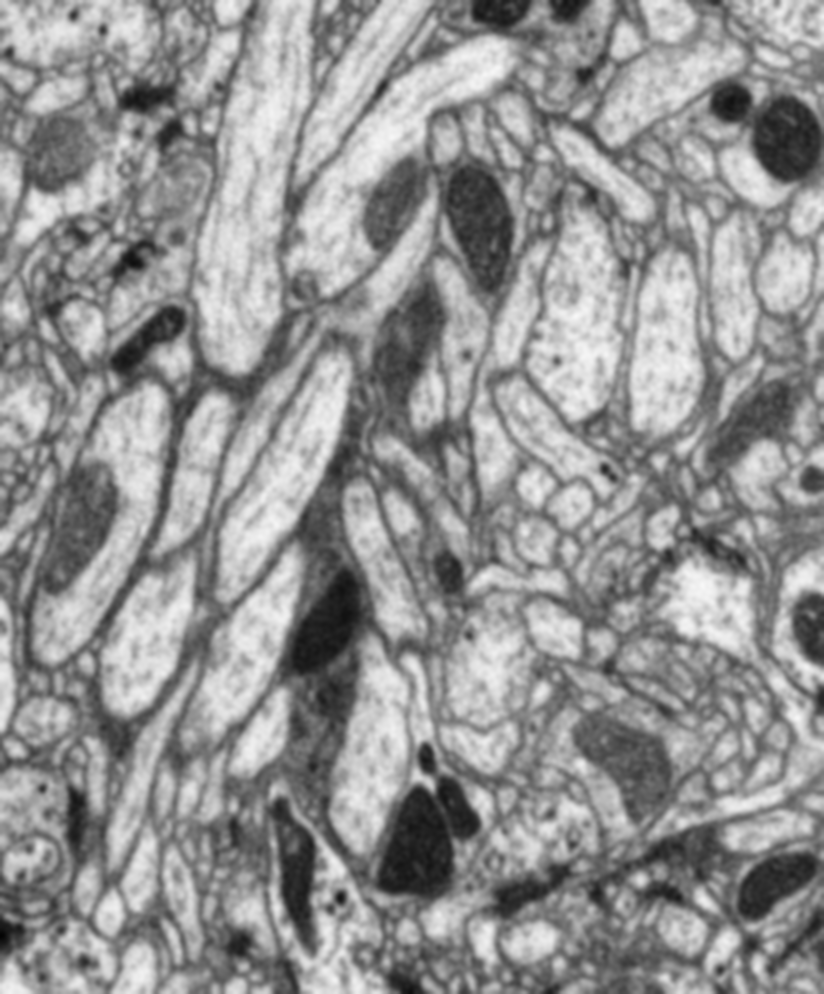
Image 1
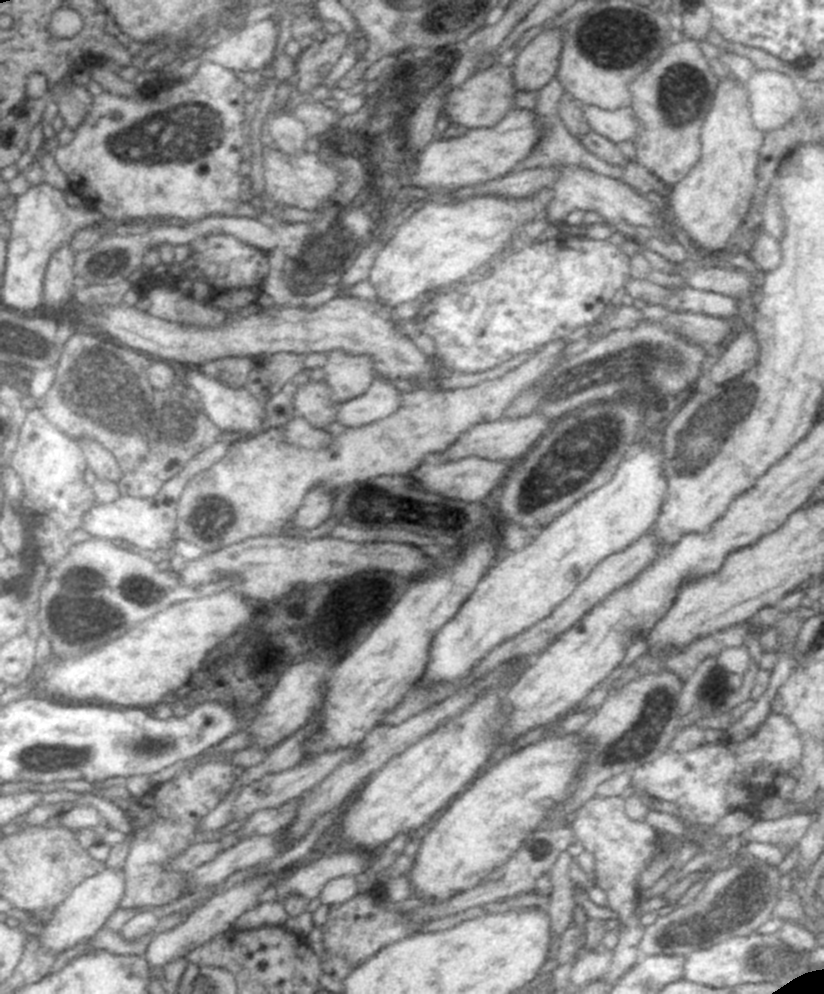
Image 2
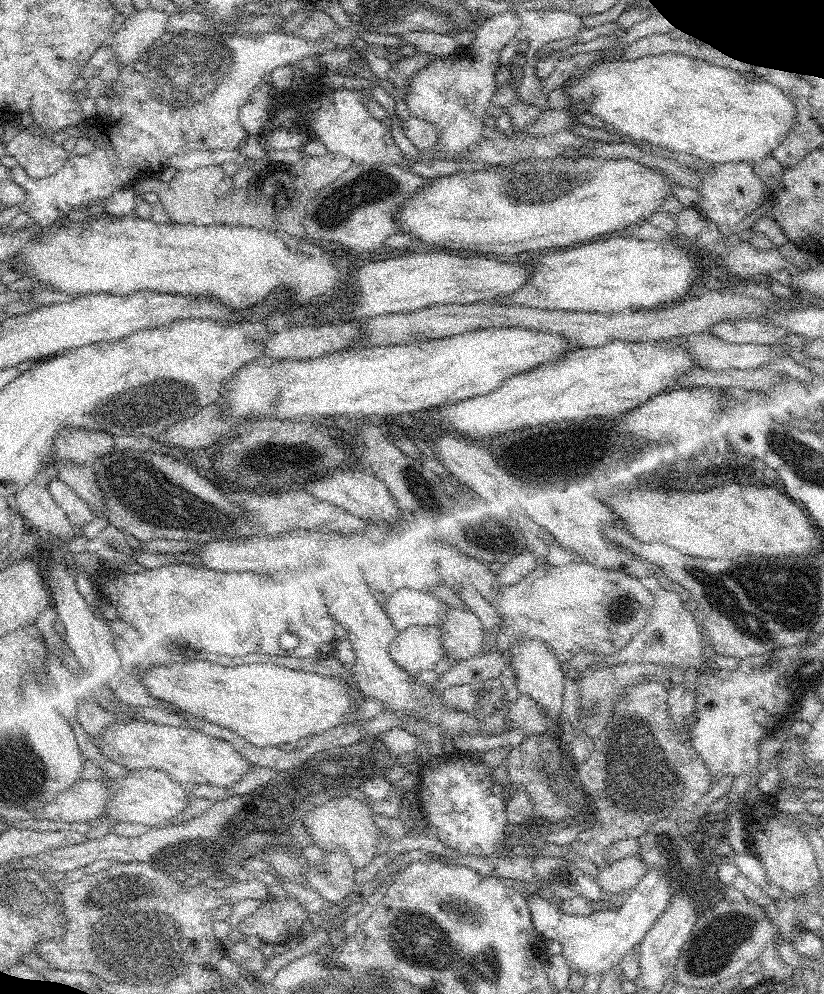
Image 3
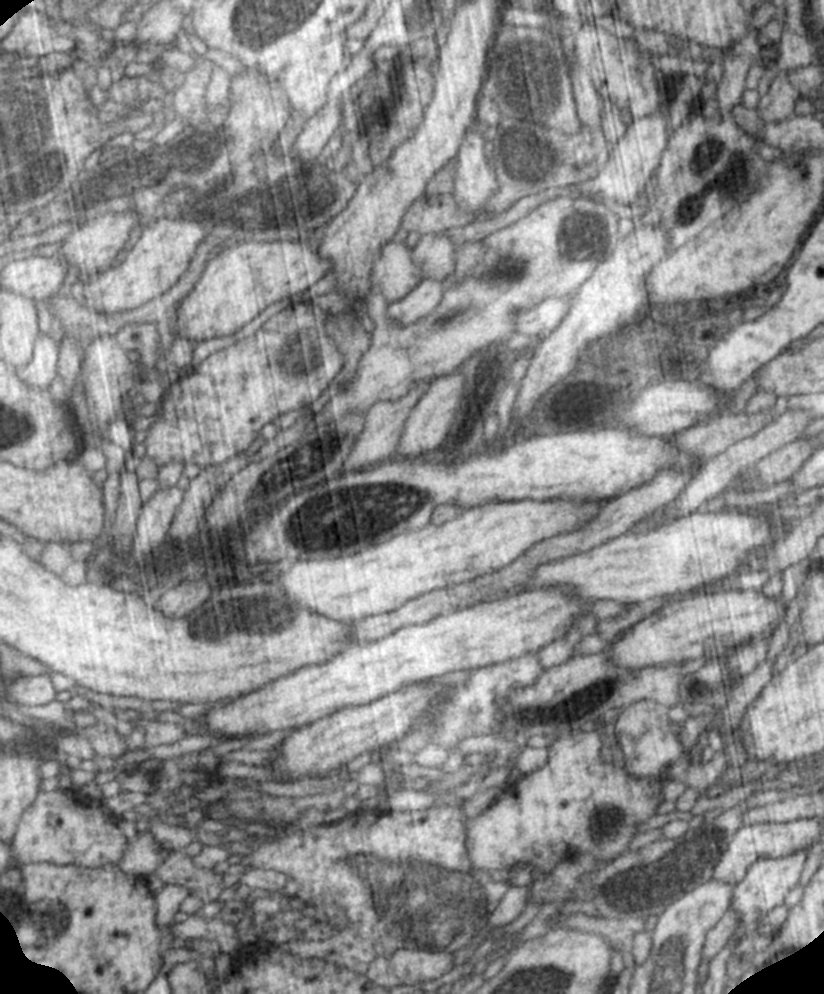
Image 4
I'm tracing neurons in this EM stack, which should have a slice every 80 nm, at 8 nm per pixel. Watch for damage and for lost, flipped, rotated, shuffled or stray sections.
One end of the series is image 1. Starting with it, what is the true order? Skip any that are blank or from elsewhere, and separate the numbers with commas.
1, 3, 2, 4

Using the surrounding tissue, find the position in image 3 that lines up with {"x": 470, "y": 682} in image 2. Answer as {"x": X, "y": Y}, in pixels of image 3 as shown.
{"x": 485, "y": 332}

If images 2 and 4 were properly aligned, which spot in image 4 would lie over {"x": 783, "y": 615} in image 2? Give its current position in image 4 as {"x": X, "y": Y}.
{"x": 373, "y": 776}

